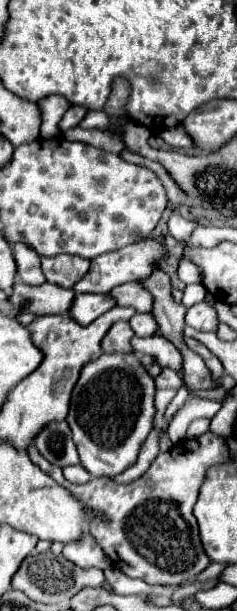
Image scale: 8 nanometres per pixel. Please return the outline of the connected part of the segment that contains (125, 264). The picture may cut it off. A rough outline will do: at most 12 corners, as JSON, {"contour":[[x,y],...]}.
{"contour":[[151,239],[99,255],[75,293],[145,279],[165,255]]}

